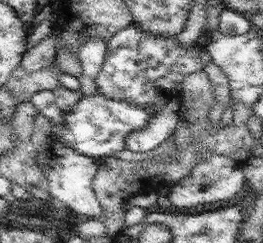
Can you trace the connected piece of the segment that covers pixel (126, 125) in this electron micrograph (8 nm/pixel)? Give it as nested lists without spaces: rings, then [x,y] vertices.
[[[96,94],[83,98],[71,107],[70,111],[63,111],[64,123],[62,126],[54,124],[54,134],[64,145],[74,148],[78,154],[86,155],[97,160],[120,153],[126,149],[126,138],[133,131],[142,129],[149,123],[158,107],[141,106],[126,100],[115,100],[104,94]]]

